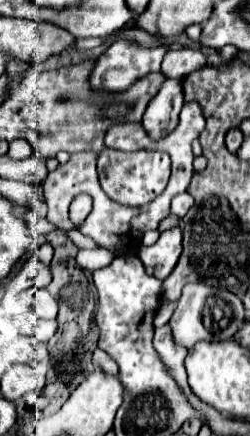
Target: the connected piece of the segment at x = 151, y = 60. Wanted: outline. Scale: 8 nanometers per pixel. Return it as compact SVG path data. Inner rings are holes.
M117 41L99 55L87 81L95 91L125 91L145 75L159 71L163 53L167 53L167 45L141 49L135 43Z

